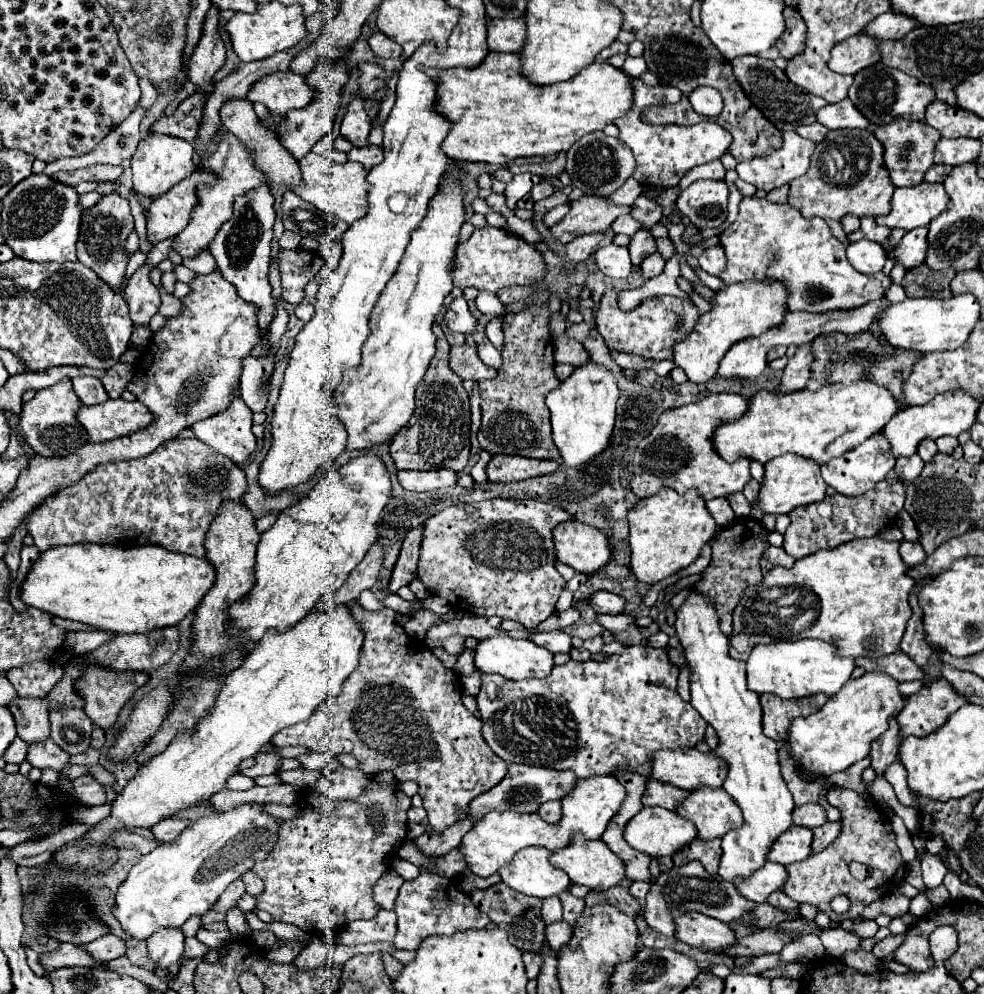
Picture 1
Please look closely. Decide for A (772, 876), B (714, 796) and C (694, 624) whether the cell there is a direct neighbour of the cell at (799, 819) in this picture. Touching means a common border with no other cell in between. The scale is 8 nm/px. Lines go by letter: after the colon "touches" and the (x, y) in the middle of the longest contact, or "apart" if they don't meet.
A: apart
B: apart
C: touches (791, 815)

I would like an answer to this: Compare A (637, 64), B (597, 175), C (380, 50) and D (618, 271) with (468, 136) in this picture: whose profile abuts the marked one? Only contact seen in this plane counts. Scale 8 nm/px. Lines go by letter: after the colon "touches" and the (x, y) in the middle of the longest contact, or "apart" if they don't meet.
A: touches (626, 73)
B: touches (584, 135)
C: apart
D: apart

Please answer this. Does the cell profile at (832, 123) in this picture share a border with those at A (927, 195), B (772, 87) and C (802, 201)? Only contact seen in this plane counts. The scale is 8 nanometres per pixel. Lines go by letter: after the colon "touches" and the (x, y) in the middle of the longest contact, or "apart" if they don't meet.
A: apart
B: touches (818, 111)
C: touches (849, 128)

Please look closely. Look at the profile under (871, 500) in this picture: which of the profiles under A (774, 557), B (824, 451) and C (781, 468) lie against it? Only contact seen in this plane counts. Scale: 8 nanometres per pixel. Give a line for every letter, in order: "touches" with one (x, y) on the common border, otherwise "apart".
A: touches (788, 553)
B: apart
C: touches (807, 504)

